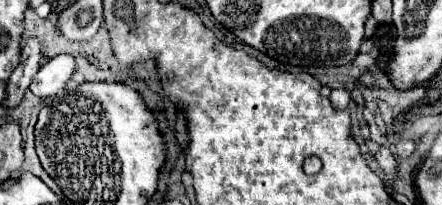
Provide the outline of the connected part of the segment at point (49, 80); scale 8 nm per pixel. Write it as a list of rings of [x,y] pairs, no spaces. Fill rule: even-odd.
[[[59,54],[49,58],[31,82],[31,92],[41,98],[53,98],[65,90],[65,84],[75,72],[75,58],[71,54]]]

